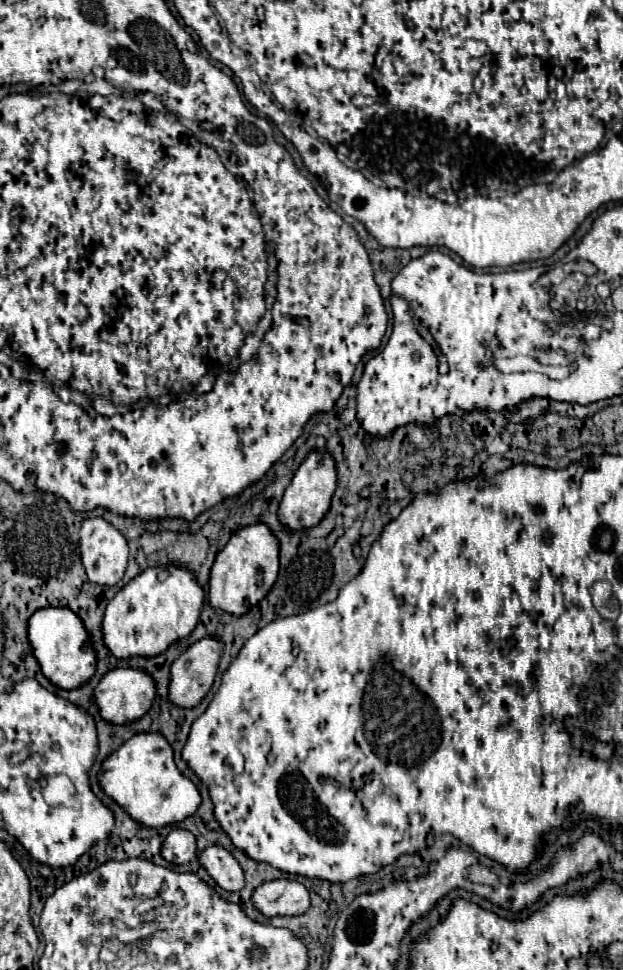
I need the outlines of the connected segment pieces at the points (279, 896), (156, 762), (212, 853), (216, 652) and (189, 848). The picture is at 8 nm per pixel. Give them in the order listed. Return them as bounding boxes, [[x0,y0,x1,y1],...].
[[250,879,310,917],[98,733,200,827],[198,847,244,891],[168,639,220,707],[160,829,196,863]]

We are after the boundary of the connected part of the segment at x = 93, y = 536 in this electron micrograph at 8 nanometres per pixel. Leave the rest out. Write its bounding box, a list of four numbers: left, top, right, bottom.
[80,517,128,585]

